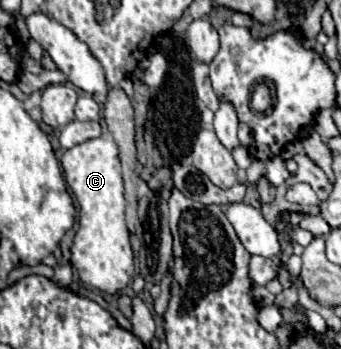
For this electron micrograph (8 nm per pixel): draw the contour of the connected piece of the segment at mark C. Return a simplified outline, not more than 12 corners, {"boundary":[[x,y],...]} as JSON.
{"boundary":[[116,144],[62,156],[80,206],[70,264],[106,294],[134,276]]}

